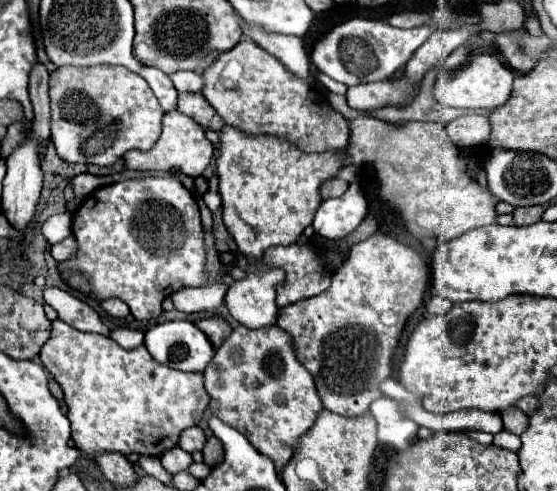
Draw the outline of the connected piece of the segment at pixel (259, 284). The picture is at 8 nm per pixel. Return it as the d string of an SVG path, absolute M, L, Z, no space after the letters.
M258 266L246 268L246 278L236 280L226 294L226 306L242 326L266 328L274 326L278 318L276 284L284 280L280 268L258 270Z

